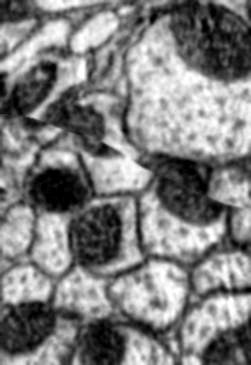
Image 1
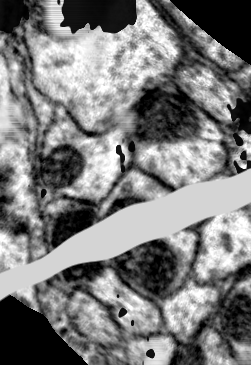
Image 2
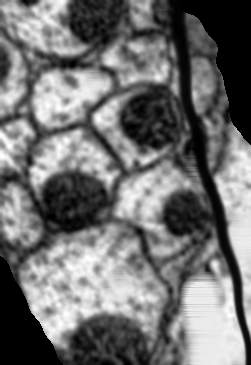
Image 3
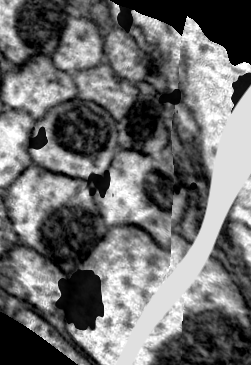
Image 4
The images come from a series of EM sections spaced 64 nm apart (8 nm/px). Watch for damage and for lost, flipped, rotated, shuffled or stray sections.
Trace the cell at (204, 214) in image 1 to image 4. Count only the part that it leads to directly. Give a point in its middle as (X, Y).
(53, 216)

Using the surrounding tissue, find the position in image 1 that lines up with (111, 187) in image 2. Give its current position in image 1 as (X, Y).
(115, 193)

